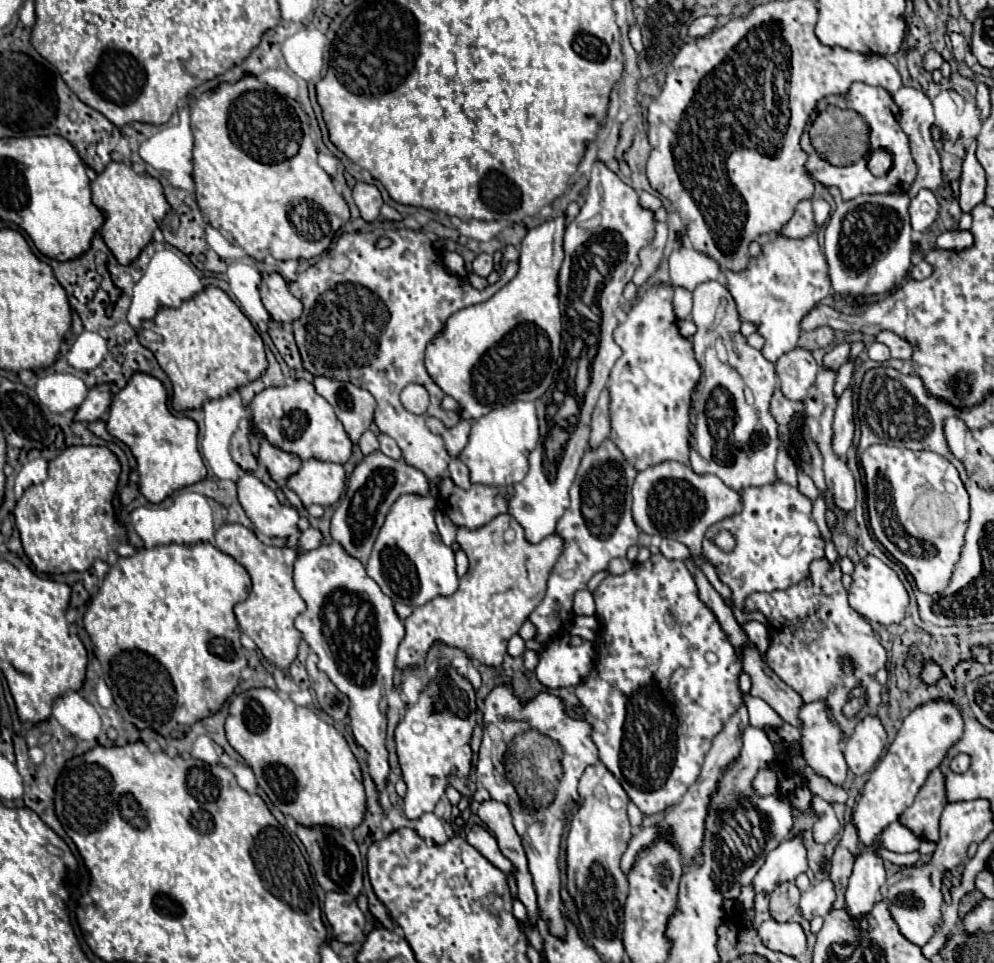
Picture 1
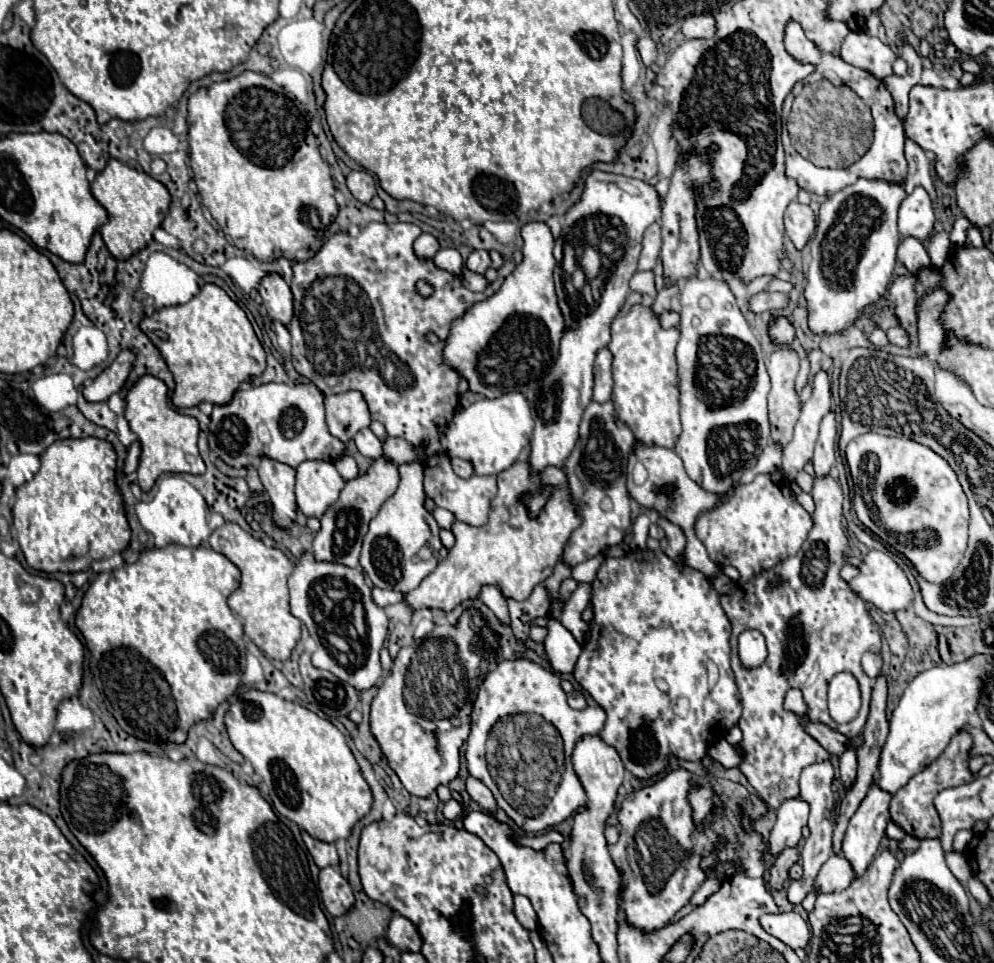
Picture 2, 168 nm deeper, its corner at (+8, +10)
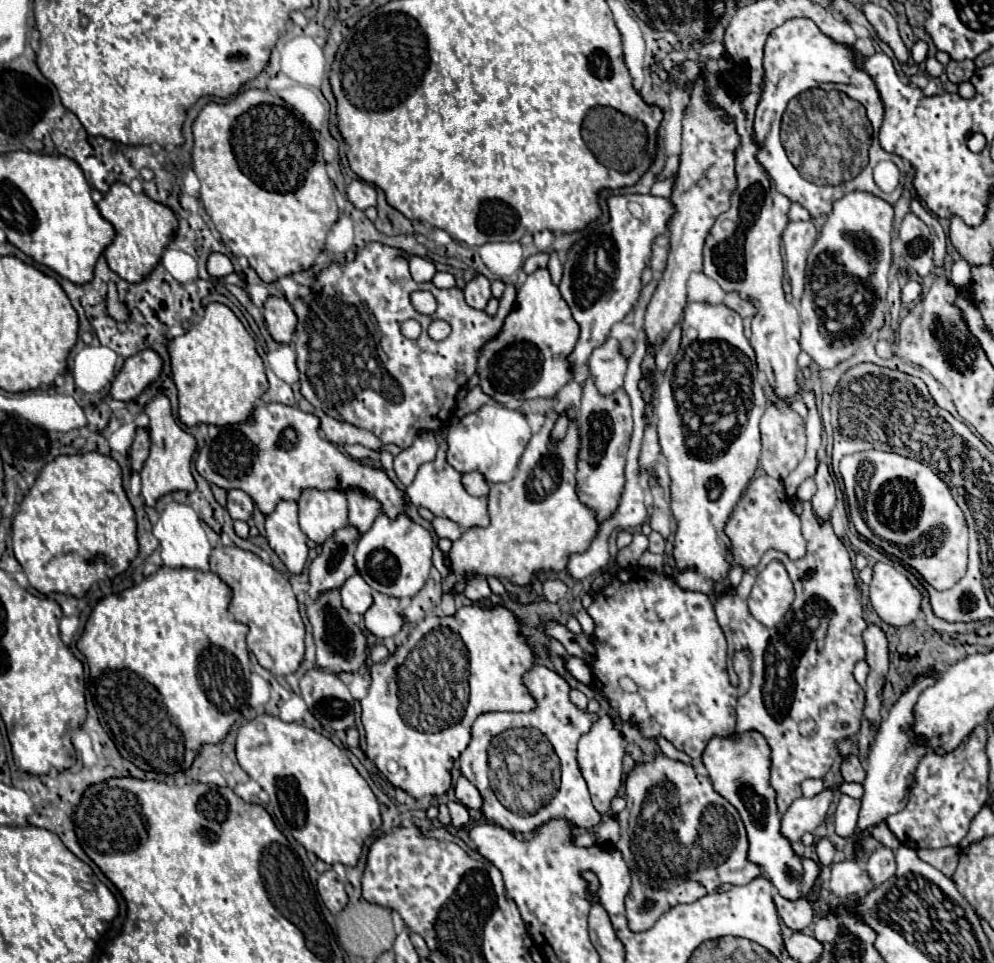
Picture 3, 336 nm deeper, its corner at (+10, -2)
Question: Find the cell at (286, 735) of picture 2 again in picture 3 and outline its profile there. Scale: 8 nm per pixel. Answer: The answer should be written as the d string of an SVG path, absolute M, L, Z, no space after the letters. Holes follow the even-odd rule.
M258 714L238 728L236 758L242 770L270 796L268 810L284 832L292 834L296 842L300 842L308 852L314 852L326 864L340 862L344 866L356 866L364 840L380 828L380 810L370 786L352 766L342 748L312 728L296 722L284 722L272 714Z

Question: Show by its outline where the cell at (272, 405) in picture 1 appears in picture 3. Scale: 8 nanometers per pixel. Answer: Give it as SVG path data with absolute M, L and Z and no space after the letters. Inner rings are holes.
M260 402L246 422L208 426L206 444L210 448L210 460L196 460L196 470L216 486L226 490L244 490L264 514L272 512L280 500L298 500L300 492L306 488L336 488L342 492L348 488L360 488L382 502L384 514L396 518L396 514L404 510L404 494L386 476L386 472L352 460L334 444L320 438L318 428L320 420L316 414L278 402ZM250 444L256 452L250 452Z

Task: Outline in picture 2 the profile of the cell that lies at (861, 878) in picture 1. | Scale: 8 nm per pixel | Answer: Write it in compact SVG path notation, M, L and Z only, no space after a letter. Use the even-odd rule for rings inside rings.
M872 782L866 798L848 824L842 850L850 860L856 876L862 876L862 872L866 872L870 860L874 860L878 852L880 840L890 822L890 800L892 794Z

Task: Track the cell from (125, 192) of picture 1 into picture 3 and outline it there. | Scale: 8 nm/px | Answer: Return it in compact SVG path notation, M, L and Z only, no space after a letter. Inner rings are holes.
M116 182L110 186L110 190L98 202L98 210L116 230L112 244L104 252L108 266L120 278L124 278L128 282L140 282L160 262L162 250L166 248L166 244L170 242L170 238L174 236L174 232L178 228L178 220L176 220L174 212L168 206L148 198L144 192L134 194L122 182Z

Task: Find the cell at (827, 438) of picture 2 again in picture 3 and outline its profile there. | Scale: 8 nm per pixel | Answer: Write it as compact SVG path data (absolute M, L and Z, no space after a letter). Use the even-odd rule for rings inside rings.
M824 460L818 462L818 470L816 470L814 482L818 486L818 492L812 498L814 512L816 512L816 516L820 520L828 520L830 512L834 508L834 502L836 502L836 494L834 494L834 480L832 480L830 470L828 470L828 466L826 466Z

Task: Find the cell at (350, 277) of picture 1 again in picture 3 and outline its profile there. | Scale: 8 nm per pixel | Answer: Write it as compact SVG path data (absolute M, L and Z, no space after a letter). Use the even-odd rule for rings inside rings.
M370 242L356 254L354 260L332 262L328 268L320 270L316 274L316 282L310 286L310 294L306 298L298 298L292 304L298 316L292 342L296 348L296 364L300 372L300 392L314 408L326 412L336 420L344 420L358 428L370 430L382 440L382 444L410 448L418 432L438 432L452 420L456 404L444 402L454 400L458 390L476 372L478 348L500 330L506 314L514 306L514 298L516 286L508 284L500 298L500 308L496 316L488 316L486 312L468 306L462 290L456 286L440 290L432 282L414 282L408 272L404 250L380 242ZM414 290L430 290L436 296L438 310L432 316L424 316L414 310L410 302L410 294ZM408 318L418 320L422 326L422 334L418 340L408 340L400 332L400 324ZM432 320L446 320L452 326L452 332L446 340L436 342L428 336L426 330Z

